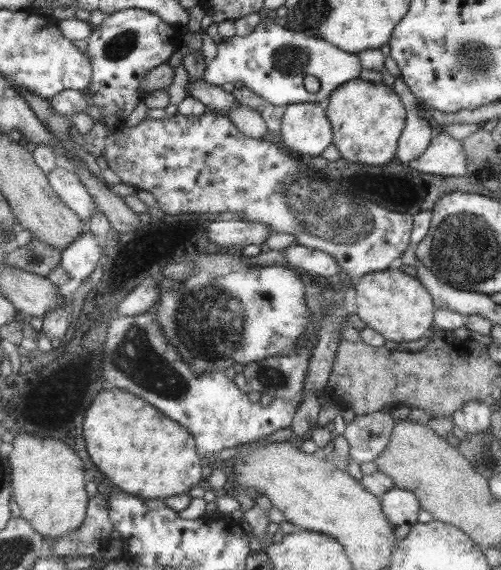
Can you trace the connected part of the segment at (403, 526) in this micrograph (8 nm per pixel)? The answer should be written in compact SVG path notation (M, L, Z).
M393 486L379 497L379 501L381 512L392 527L394 540L403 540L416 523L420 508L416 496L411 491Z

